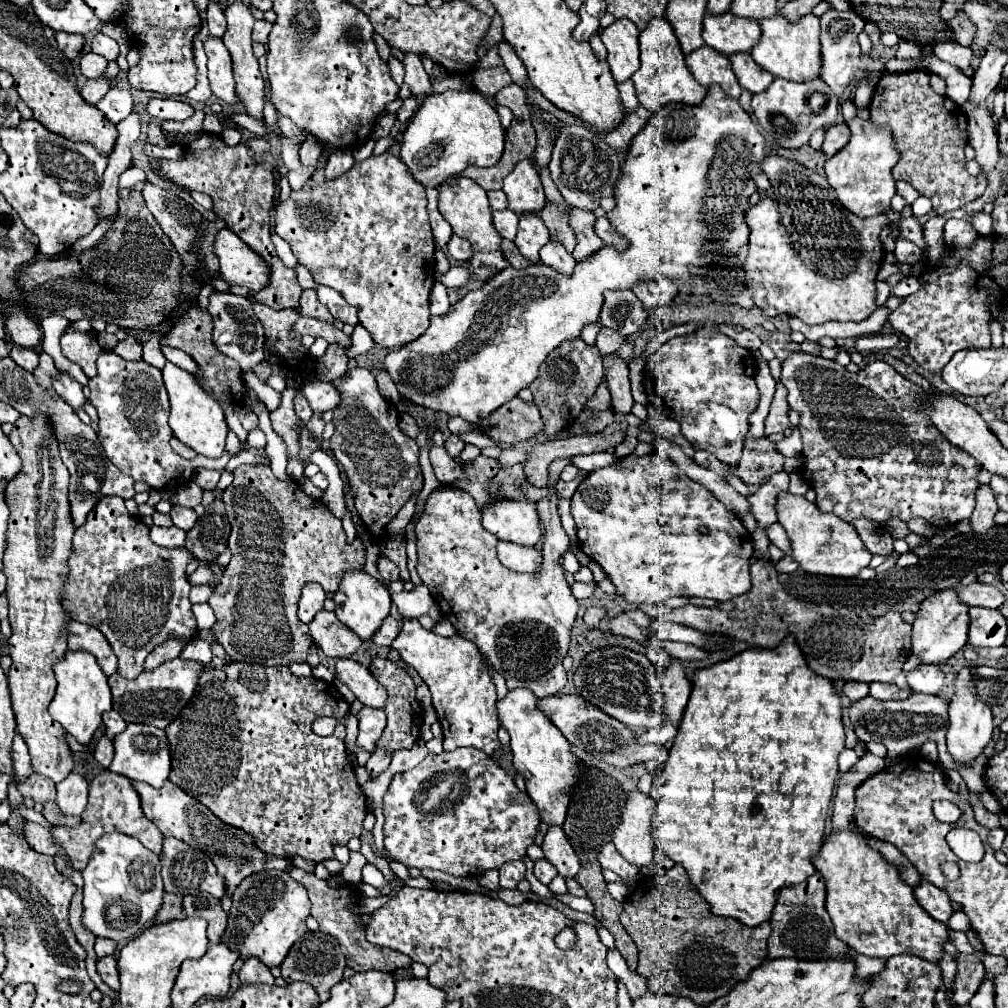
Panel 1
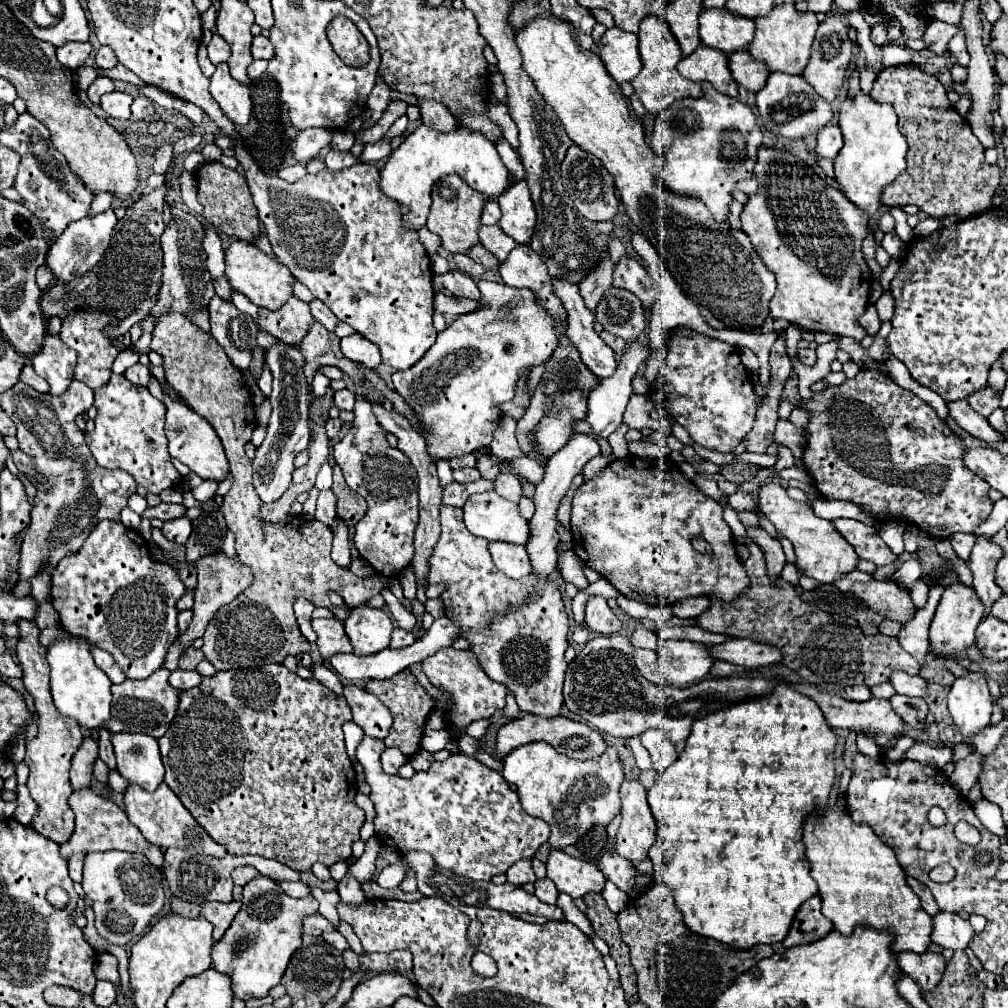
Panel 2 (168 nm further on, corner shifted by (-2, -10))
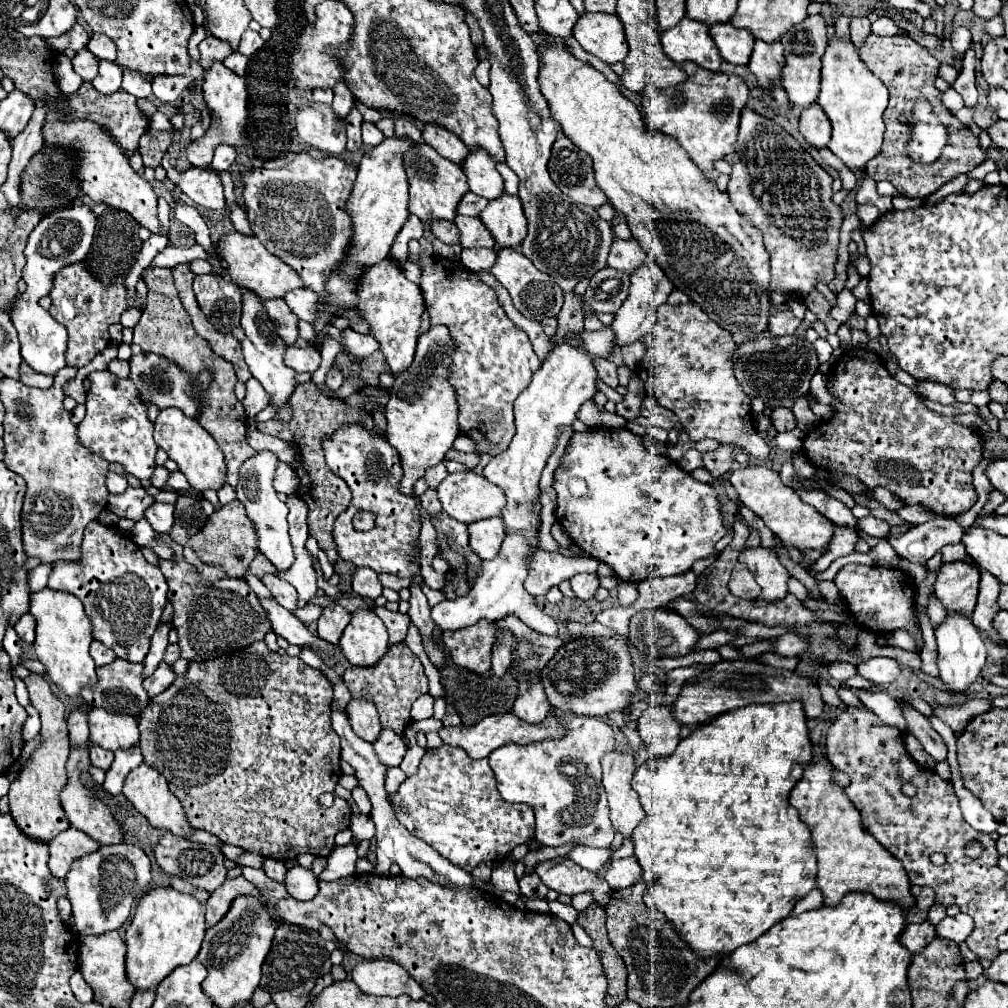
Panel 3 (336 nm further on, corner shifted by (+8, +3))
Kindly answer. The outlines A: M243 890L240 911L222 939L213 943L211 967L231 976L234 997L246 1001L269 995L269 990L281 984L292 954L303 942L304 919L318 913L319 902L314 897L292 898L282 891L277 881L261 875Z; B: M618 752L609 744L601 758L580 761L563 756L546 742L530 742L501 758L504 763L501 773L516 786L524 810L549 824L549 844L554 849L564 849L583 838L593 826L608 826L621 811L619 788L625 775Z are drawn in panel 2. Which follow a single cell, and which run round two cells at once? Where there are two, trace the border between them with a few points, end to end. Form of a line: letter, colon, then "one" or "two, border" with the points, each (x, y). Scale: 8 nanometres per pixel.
A: one
B: one

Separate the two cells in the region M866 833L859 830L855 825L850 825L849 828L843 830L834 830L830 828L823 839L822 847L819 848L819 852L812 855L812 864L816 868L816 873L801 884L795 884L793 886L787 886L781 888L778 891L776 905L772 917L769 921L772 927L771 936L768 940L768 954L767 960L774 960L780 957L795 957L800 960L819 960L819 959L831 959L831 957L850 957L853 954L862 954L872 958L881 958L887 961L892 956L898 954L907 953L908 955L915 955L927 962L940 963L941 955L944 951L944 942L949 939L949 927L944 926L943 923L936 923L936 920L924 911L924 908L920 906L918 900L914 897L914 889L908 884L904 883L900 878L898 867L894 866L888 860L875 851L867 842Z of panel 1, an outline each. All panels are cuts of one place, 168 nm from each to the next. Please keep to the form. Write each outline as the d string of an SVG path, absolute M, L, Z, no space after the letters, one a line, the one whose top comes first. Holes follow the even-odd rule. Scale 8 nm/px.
M854 824L843 830L834 830L830 828L830 830L826 832L822 847L819 848L819 852L812 855L811 858L814 868L816 868L816 871L822 875L822 879L824 879L824 883L826 884L825 905L828 915L831 918L832 925L835 928L836 937L842 940L842 942L845 942L854 954L862 954L872 958L881 958L884 961L887 961L892 956L907 953L908 955L918 956L927 962L940 963L941 955L943 955L944 951L944 942L946 942L946 939L949 939L949 927L944 926L943 923L936 923L936 920L931 918L931 916L924 911L924 908L920 906L920 903L918 903L918 900L914 897L914 889L901 880L898 867L894 866L891 862L888 862L888 860L885 860L884 857L881 857L878 851L875 851L875 849L867 842L867 837L868 835L866 835L864 831L855 827Z
M818 872L801 884L781 888L769 921L772 932L767 945L767 960L780 957L795 957L800 960L850 957L853 952L845 942L836 937L825 902L826 884Z

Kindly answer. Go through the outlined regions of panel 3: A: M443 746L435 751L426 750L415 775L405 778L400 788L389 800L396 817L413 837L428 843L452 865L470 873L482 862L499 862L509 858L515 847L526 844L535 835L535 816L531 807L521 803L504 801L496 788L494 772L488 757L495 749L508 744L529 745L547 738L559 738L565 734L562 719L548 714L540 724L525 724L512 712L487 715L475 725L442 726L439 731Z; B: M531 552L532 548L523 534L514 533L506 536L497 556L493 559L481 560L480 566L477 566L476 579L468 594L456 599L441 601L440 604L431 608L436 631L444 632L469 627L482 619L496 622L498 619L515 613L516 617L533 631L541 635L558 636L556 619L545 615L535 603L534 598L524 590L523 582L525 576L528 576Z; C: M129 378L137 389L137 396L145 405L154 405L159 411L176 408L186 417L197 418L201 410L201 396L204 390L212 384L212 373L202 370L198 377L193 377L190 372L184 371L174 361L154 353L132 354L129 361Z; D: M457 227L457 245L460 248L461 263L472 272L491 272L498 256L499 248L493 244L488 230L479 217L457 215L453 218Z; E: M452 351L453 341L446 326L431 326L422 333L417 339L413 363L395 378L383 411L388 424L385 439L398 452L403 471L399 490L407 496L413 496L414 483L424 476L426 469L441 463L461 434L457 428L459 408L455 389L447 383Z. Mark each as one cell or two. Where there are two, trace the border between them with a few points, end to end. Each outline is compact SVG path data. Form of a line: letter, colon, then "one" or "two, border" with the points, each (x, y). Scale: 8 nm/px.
A: two, border (443, 744), (460, 747), (471, 758), (487, 758)
B: one
C: one
D: two, border (495, 247), (469, 247), (460, 250)
E: one

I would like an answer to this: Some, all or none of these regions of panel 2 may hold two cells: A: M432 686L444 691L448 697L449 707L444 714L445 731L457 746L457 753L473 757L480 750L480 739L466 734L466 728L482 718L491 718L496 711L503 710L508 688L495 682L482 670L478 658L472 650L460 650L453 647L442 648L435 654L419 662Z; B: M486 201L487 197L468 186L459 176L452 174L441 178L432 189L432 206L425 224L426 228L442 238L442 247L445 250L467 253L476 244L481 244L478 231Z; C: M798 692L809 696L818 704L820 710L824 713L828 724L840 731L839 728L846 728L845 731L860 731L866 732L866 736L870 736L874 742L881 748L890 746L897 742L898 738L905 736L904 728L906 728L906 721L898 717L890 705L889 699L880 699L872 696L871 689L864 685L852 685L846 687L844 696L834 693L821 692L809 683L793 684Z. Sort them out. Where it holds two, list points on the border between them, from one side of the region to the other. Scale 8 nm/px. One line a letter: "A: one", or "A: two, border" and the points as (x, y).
A: one
B: one
C: two, border (843, 696), (854, 701), (864, 701), (872, 697)

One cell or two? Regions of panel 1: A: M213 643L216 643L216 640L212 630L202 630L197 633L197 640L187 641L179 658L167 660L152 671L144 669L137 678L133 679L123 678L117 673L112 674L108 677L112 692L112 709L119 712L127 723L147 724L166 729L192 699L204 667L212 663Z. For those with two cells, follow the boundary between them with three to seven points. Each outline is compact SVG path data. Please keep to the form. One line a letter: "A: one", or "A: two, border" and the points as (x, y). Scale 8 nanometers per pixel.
A: two, border (179, 658), (195, 661), (204, 666)

